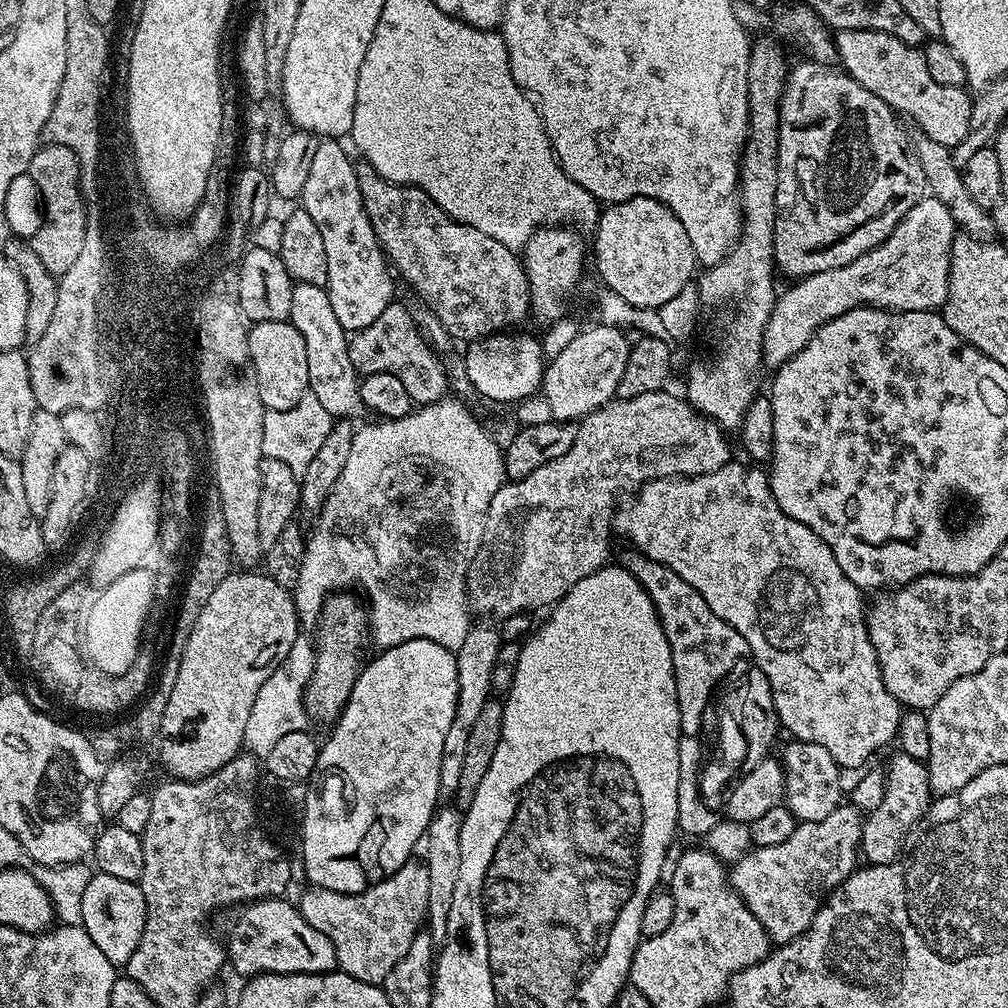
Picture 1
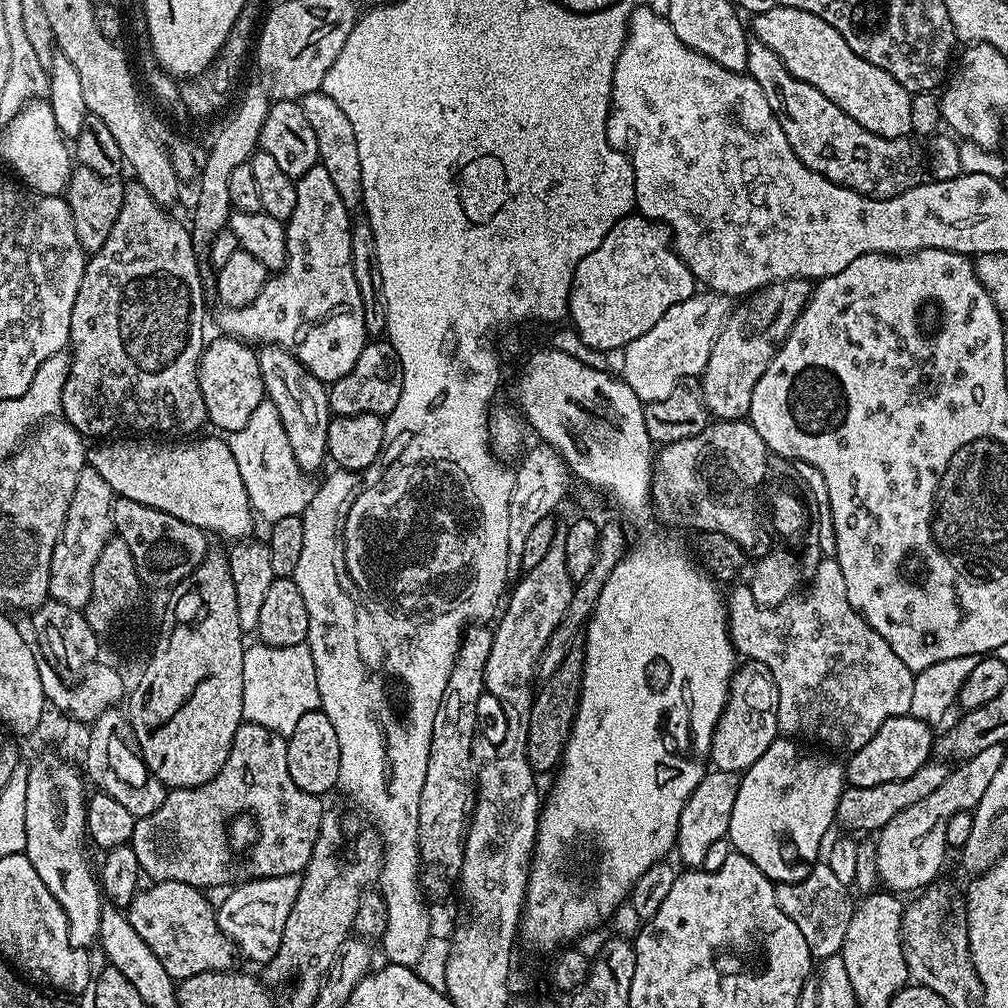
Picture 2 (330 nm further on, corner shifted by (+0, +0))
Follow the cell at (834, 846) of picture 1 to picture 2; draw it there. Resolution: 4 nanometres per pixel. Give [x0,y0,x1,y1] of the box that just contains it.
[876,745,1006,894]

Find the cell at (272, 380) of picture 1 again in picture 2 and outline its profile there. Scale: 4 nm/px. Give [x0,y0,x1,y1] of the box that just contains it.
[200,334,266,434]

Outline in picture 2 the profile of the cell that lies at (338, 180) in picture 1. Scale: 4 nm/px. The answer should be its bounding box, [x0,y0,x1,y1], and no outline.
[219,163,370,382]

